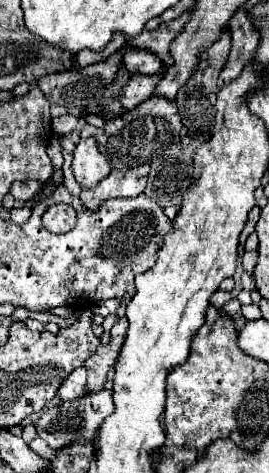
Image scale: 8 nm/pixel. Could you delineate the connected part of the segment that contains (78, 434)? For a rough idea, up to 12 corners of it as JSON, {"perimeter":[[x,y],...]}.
{"perimeter":[[112,391],[46,409],[36,431],[52,449],[92,439]]}

